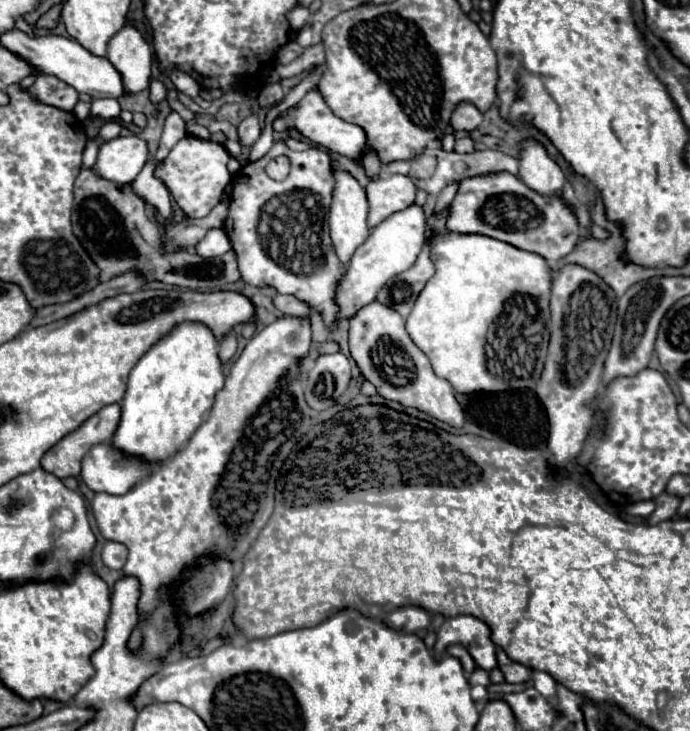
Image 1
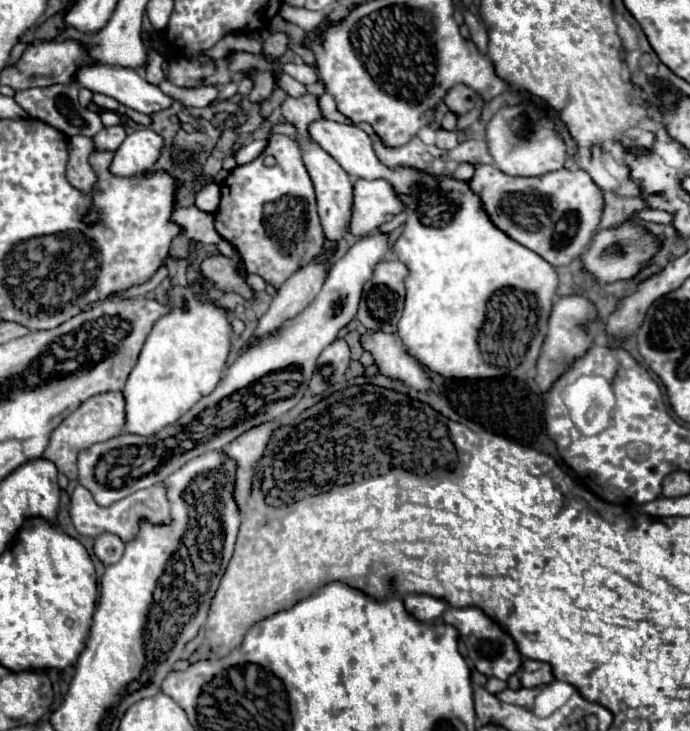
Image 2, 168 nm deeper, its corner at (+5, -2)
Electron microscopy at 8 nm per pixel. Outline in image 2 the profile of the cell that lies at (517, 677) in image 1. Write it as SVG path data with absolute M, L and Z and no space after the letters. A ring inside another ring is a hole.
M524 661L524 667L520 671L520 679L526 689L534 689L534 687L542 687L542 685L552 683L554 675L552 675L552 667L544 661Z

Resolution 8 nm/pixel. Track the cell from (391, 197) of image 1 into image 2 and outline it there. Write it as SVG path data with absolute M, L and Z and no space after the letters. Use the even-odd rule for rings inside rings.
M356 179L354 181L354 213L348 231L356 237L370 235L376 227L390 221L402 211L402 203L396 197L392 185L384 179Z

